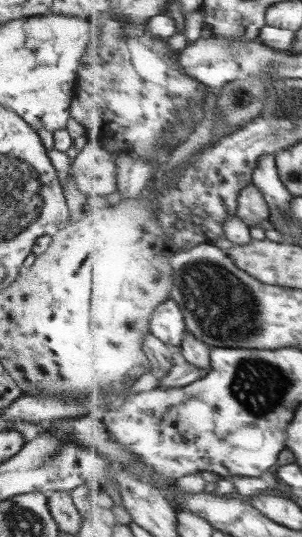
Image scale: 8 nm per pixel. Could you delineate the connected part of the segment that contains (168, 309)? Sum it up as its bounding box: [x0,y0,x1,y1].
[151,298,188,347]

